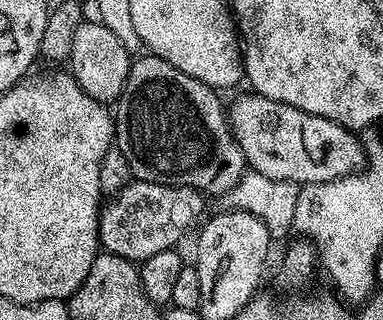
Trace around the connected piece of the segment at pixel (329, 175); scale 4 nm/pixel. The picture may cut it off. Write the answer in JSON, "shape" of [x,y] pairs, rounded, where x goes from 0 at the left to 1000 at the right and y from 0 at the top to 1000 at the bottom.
{"shape":[[[645,284],[616,303],[593,331],[595,394],[606,400],[611,434],[632,478],[645,525],[661,541],[681,541],[705,559],[770,566],[775,578],[817,578],[877,566],[885,553],[911,553],[950,525],[956,494],[943,431],[927,413],[862,372],[841,372],[830,359],[809,359],[778,334],[757,334],[747,322],[726,322],[715,309],[684,300],[666,284]]]}

